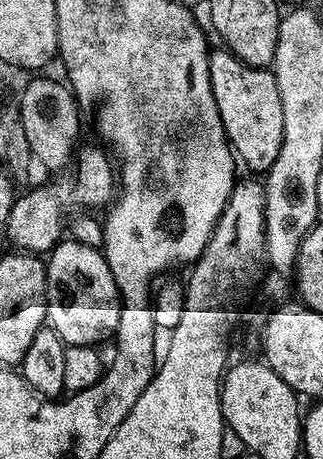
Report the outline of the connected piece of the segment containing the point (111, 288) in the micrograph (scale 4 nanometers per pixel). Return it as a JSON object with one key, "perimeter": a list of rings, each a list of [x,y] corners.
{"perimeter":[[[65,239],[56,244],[48,256],[47,269],[47,314],[50,326],[62,337],[66,345],[96,346],[98,342],[114,334],[119,327],[122,307],[116,282],[108,267],[104,254],[95,247],[81,244],[72,239]]]}

